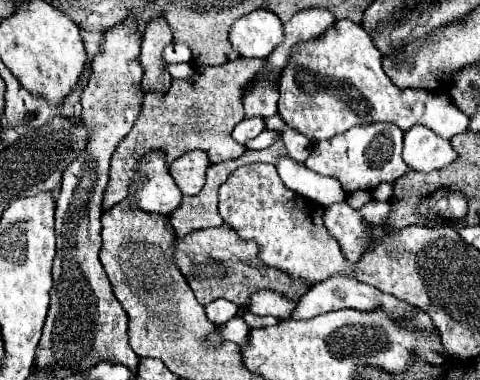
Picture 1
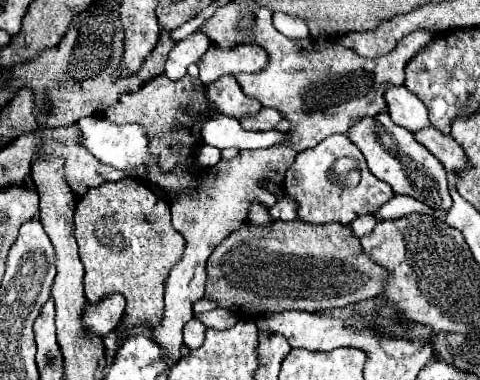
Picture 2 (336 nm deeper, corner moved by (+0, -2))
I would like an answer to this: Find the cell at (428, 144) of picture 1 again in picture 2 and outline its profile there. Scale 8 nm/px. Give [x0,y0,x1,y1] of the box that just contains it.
[384,85,430,133]

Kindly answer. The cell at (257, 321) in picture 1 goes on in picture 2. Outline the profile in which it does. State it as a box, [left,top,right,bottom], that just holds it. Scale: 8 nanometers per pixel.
[184,319,206,349]

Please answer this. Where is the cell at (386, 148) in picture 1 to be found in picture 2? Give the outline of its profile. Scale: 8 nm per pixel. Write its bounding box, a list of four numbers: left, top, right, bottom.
[284,135,394,225]

